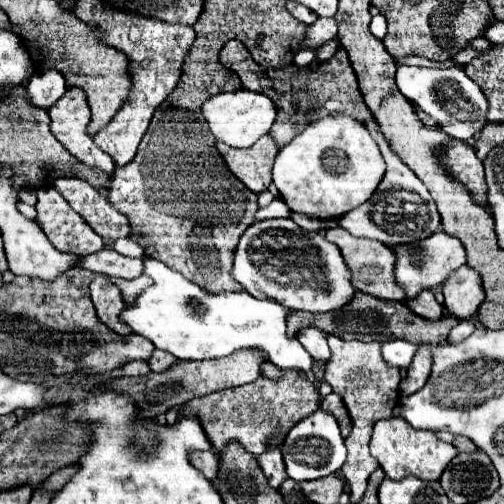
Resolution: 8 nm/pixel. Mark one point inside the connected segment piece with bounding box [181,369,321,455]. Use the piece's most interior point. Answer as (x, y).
(250, 413)

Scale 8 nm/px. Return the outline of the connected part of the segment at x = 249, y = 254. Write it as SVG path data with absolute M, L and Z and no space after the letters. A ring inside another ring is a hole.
M263 219L263 221L253 223L253 225L245 231L245 235L247 235L247 243L239 243L239 245L237 245L237 249L235 249L233 279L235 279L237 283L241 283L241 287L243 287L247 293L251 293L253 297L257 297L257 299L277 301L277 303L285 305L287 309L295 309L295 311L327 313L327 311L335 311L335 309L345 307L345 305L347 305L347 301L349 301L349 299L353 299L353 293L357 293L357 289L353 289L353 283L351 283L351 273L349 273L349 267L345 265L345 261L343 261L343 257L341 257L341 253L339 253L337 245L329 243L329 241L325 239L325 235L323 235L323 233L317 233L317 231L305 231L305 229L301 229L301 227L299 227L295 221L291 221L291 219Z

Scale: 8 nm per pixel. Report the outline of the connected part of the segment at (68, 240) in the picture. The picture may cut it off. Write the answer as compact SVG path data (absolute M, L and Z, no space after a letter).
M37 189L37 223L39 227L43 229L43 233L49 237L49 241L59 249L59 251L65 251L65 253L75 253L75 255L91 255L91 253L97 253L105 247L105 241L85 223L85 219L81 219L73 209L71 205L53 189Z

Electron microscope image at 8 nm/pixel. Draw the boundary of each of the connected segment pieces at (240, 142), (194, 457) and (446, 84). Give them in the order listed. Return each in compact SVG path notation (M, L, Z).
M239 89L233 93L219 93L219 95L211 97L203 105L203 115L209 123L211 133L217 137L217 141L223 141L231 147L245 149L245 147L251 147L259 137L269 133L269 129L275 121L277 109L275 109L275 103L267 95Z
M209 449L209 451L193 451L193 453L189 453L189 461L191 461L209 481L215 479L215 475L217 475L217 465L219 465L217 453L213 453L211 449Z
M399 65L397 69L397 87L399 91L415 105L419 105L427 115L431 115L437 125L451 135L453 139L467 141L475 135L475 131L481 131L487 123L487 97L479 89L477 83L473 83L463 69L451 67L451 69L427 69L427 67L405 67Z

